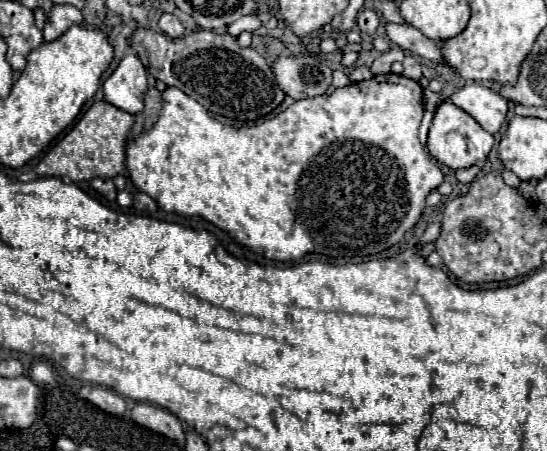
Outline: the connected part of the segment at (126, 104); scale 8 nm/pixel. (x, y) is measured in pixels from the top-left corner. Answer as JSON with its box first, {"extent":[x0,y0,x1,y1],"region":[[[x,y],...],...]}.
{"extent":[104,53,146,113],"region":[[[128,53],[104,81],[104,99],[128,113],[140,113],[144,109],[146,91],[146,69],[134,53]]]}

